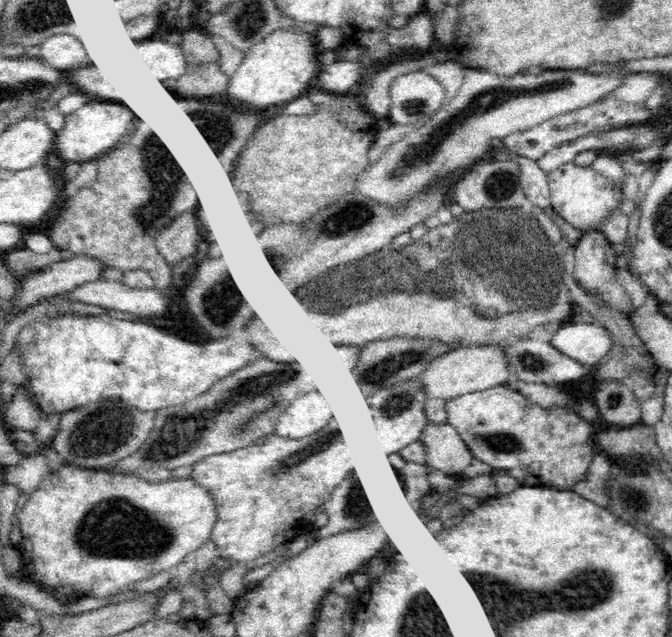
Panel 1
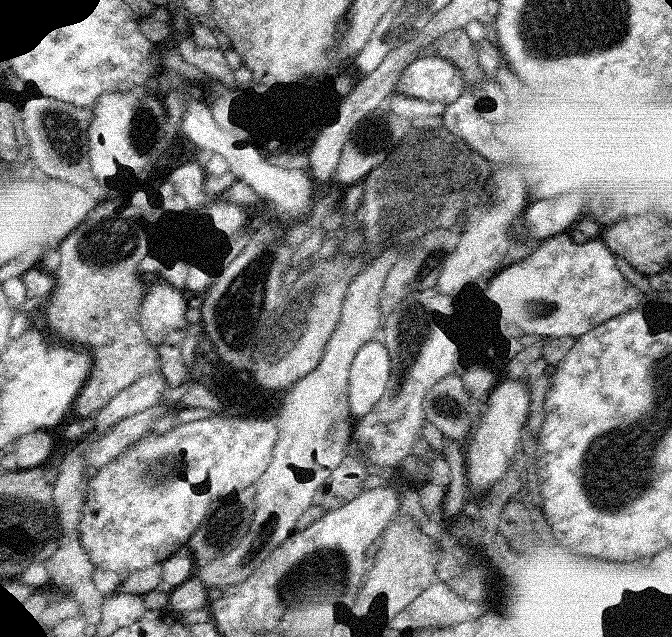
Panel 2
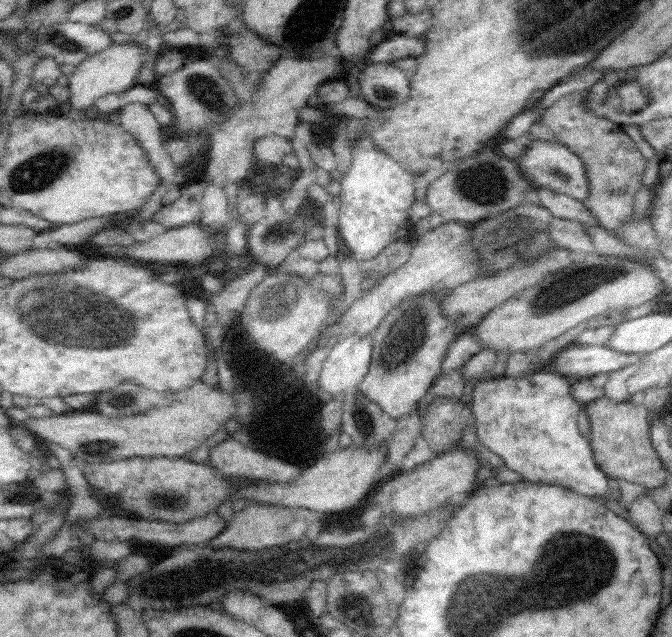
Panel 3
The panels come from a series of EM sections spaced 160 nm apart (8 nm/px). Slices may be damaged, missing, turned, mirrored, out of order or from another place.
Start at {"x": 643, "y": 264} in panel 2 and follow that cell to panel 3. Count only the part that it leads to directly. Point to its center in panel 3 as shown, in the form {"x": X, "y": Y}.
{"x": 620, "y": 439}

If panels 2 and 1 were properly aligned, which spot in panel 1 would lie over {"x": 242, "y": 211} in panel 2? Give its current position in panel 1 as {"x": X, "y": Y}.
{"x": 352, "y": 161}

